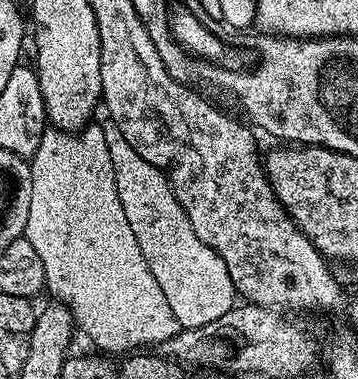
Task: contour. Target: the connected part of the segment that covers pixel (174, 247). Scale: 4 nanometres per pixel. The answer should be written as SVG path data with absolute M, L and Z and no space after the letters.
M110 123L105 126L105 131L124 215L128 215L128 223L132 223L136 243L140 243L140 251L144 251L144 259L156 283L160 283L160 291L164 291L172 315L176 315L179 326L184 329L204 327L220 319L220 315L236 304L234 284L228 275L228 267L224 267L224 259L196 235L184 207L180 207L172 191L169 177L136 153L132 143L120 135L120 127Z

